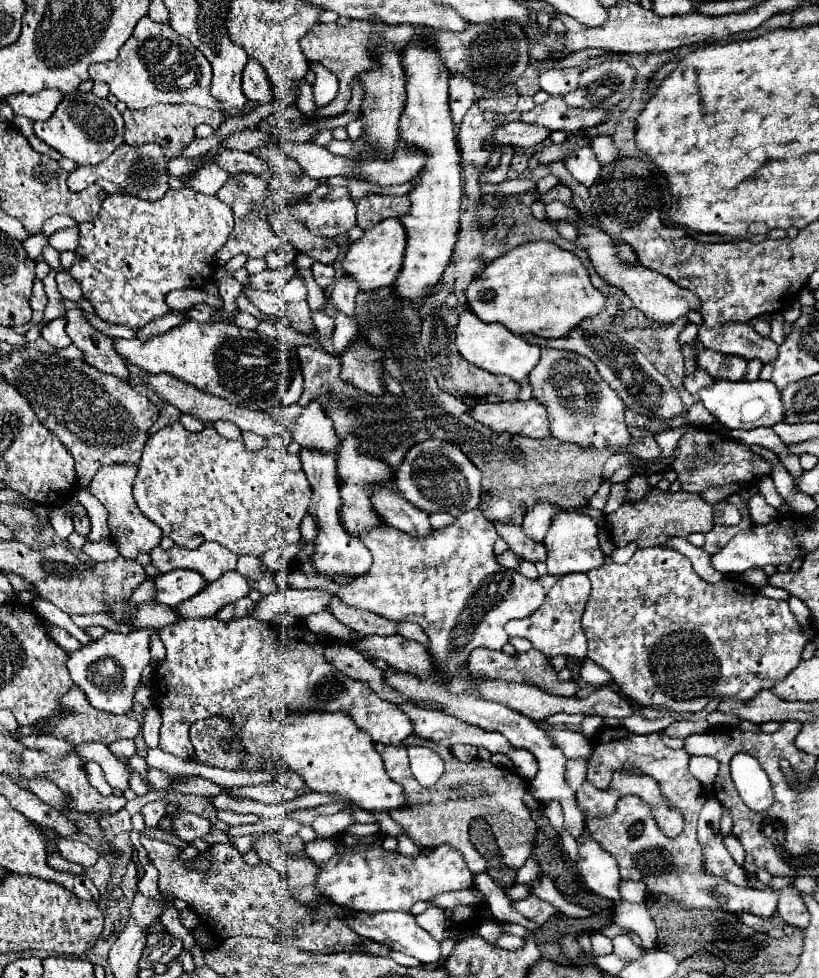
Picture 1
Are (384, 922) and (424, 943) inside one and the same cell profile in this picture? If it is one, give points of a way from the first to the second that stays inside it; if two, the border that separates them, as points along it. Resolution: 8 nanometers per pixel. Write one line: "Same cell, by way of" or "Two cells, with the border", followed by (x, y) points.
Same cell, by way of (403, 935)

